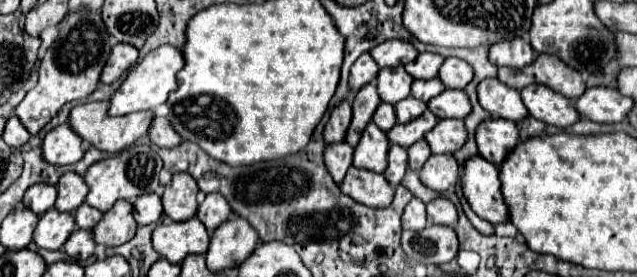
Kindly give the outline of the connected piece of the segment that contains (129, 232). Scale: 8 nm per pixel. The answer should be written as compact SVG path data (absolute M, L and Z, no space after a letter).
M116 201L116 205L104 213L102 221L92 229L94 241L104 247L118 247L130 241L138 225L132 217L132 205L127 201Z

